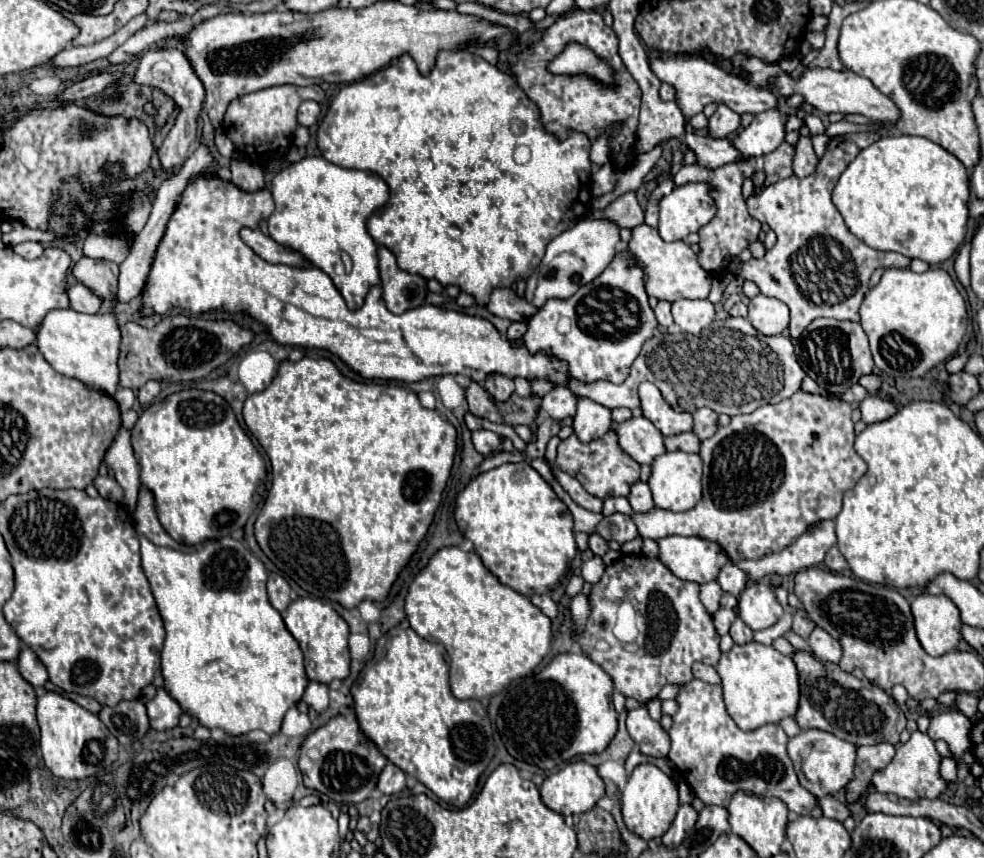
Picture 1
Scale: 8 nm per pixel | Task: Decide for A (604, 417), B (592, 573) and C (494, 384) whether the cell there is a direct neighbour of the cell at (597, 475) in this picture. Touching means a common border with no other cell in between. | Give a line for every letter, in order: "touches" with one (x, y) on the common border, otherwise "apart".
A: touches (591, 440)
B: apart
C: apart

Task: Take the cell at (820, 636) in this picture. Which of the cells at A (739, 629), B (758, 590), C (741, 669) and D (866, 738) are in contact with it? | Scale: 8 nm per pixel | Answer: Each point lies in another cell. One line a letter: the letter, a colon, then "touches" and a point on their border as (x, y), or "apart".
A: apart
B: apart
C: apart
D: touches (824, 661)

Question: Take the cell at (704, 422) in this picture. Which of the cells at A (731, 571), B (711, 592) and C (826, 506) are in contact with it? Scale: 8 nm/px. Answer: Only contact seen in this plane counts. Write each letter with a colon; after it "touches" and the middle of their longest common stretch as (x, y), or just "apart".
A: apart
B: apart
C: touches (710, 436)

